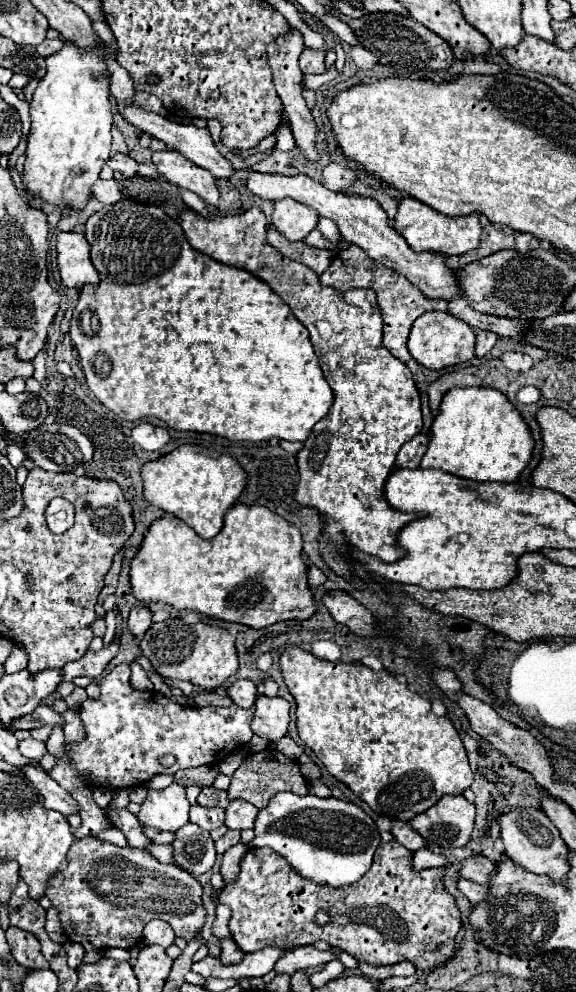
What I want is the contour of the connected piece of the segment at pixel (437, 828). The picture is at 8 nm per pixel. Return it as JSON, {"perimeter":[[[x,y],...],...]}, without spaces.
{"perimeter":[[[442,796],[432,808],[414,816],[410,826],[416,828],[416,832],[424,836],[430,844],[440,848],[454,848],[454,846],[466,846],[470,842],[474,832],[474,816],[476,810],[470,802],[466,802],[464,796]]]}

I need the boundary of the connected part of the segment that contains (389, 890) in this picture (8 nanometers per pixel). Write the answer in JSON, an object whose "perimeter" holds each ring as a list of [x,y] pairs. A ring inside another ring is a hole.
{"perimeter":[[[396,840],[388,842],[388,844],[380,844],[376,854],[374,854],[374,864],[372,868],[366,872],[366,876],[362,876],[356,884],[348,886],[348,888],[342,888],[342,890],[334,890],[334,888],[324,888],[324,886],[318,886],[310,880],[304,880],[280,854],[272,852],[270,848],[250,848],[242,862],[240,862],[240,874],[236,876],[236,880],[232,884],[228,884],[224,890],[222,890],[222,896],[220,896],[220,904],[226,904],[230,910],[232,910],[232,920],[230,920],[230,932],[234,934],[232,939],[236,942],[242,952],[258,952],[266,946],[278,946],[278,948],[284,948],[284,950],[290,950],[290,948],[296,948],[296,946],[306,946],[306,944],[314,944],[316,940],[324,940],[328,942],[332,948],[338,948],[338,950],[344,950],[348,954],[352,954],[358,962],[366,962],[366,964],[372,964],[372,966],[390,966],[390,964],[398,964],[398,962],[412,962],[416,966],[416,970],[430,970],[430,968],[436,968],[438,964],[444,964],[448,962],[454,952],[456,952],[456,934],[460,932],[462,928],[462,918],[460,918],[460,910],[456,906],[456,900],[454,896],[446,890],[444,886],[444,876],[446,876],[446,868],[426,868],[426,870],[414,870],[412,868],[412,852],[406,850],[404,846],[400,846]],[[318,910],[326,910],[330,914],[330,924],[328,926],[318,926],[314,924],[314,914]]]}

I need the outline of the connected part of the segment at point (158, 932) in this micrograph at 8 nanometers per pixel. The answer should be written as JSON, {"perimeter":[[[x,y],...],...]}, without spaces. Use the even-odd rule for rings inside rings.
{"perimeter":[[[152,920],[142,934],[142,942],[144,944],[158,944],[168,948],[174,942],[174,932],[172,926],[168,926],[168,922],[164,920]]]}

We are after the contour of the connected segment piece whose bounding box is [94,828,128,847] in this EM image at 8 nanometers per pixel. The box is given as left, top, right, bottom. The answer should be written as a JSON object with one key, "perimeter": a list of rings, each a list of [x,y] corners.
{"perimeter":[[[113,828],[112,830],[106,830],[99,832],[98,834],[94,834],[97,838],[104,840],[105,842],[112,842],[112,844],[116,844],[120,847],[125,847],[128,845],[127,839],[124,834],[118,830]]]}

